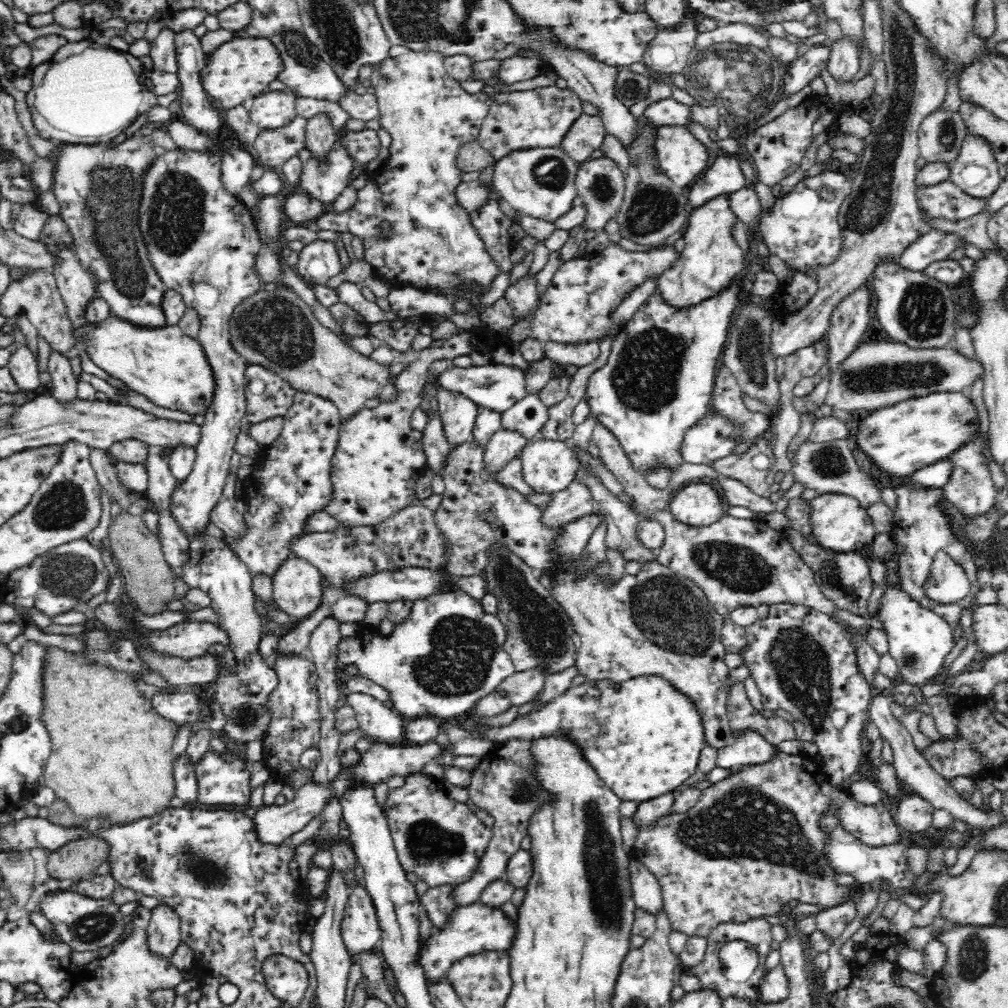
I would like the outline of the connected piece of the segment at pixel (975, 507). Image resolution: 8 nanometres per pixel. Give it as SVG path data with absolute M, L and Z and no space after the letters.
M978 437L977 441L963 446L949 458L955 462L955 471L949 483L943 486L947 499L956 506L956 510L964 516L966 522L988 514L996 502L998 493L992 482L990 471L984 463L985 459L980 454L982 444L983 441Z

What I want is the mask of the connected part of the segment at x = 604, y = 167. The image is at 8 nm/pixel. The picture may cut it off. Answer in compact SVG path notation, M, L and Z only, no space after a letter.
M608 157L590 159L579 165L575 176L576 199L573 200L573 207L584 208L584 221L578 226L582 231L602 232L610 222L616 222L625 197L625 175L626 171L620 170L618 164Z

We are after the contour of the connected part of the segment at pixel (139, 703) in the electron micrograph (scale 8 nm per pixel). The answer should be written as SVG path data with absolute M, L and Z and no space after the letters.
M58 646L44 647L40 666L42 712L40 719L50 735L50 754L42 782L55 790L80 816L109 814L120 824L164 810L175 794L172 743L179 722L162 716L138 688L138 674L133 665L110 666L85 651L72 652Z

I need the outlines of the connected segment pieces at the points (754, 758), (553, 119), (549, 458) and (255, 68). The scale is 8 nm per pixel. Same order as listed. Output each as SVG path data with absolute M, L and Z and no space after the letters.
M748 731L733 745L718 749L716 767L731 771L744 762L766 762L772 754L772 745L762 740L760 735Z
M556 85L522 92L494 90L490 114L482 123L477 142L495 159L506 157L512 150L561 147L574 122L584 115L582 103L571 89Z
M547 436L534 438L524 446L520 455L524 480L533 486L538 493L555 494L568 488L568 485L577 478L581 466L579 453L568 439L554 440Z
M251 36L248 38L234 37L221 44L207 57L207 66L202 70L202 85L206 93L217 100L224 107L230 109L238 104L252 102L270 88L270 83L279 80L284 72L278 47L265 36Z

